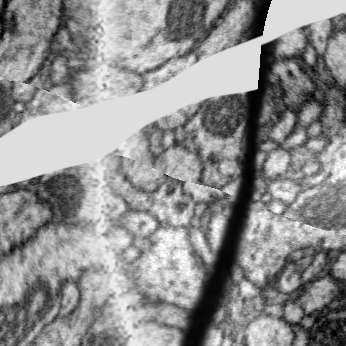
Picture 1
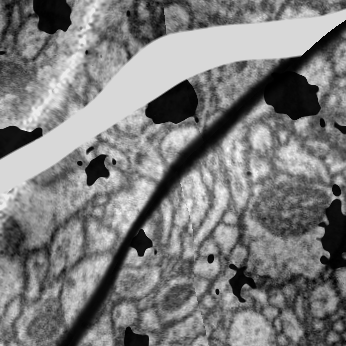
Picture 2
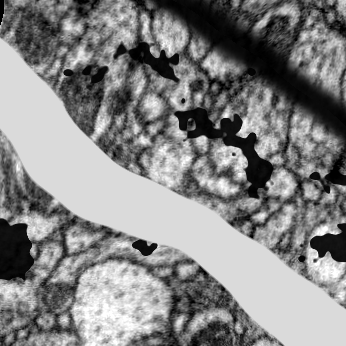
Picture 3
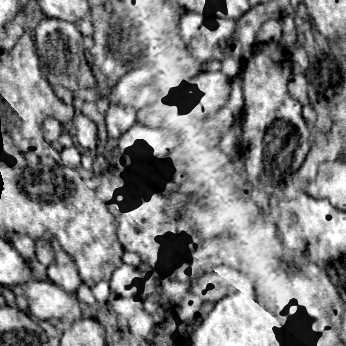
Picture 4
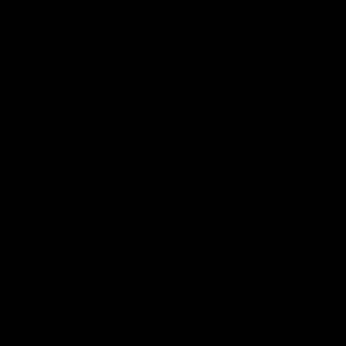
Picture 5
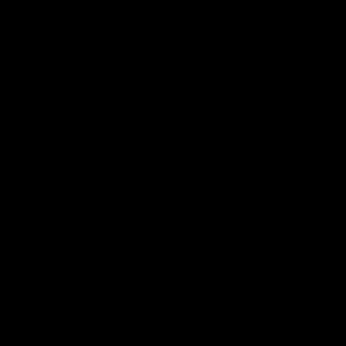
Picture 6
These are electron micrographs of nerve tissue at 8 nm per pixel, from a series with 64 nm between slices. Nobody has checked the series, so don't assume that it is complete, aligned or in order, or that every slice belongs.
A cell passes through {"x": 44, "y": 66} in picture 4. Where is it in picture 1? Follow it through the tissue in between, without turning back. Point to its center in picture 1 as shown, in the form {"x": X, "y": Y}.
{"x": 294, "y": 81}

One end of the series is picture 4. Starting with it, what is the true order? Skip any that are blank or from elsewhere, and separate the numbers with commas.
4, 3, 1, 2

